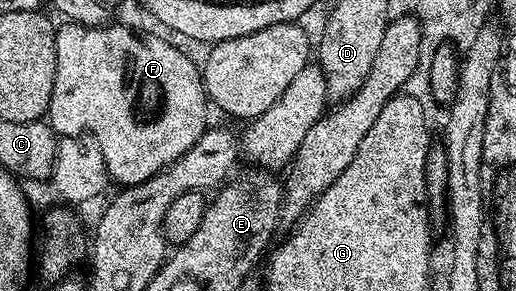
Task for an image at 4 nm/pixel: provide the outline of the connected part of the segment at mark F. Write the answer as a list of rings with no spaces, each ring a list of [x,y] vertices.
[[[71,22],[61,23],[56,28],[56,73],[54,74],[54,94],[50,98],[48,107],[47,123],[51,124],[57,137],[78,136],[87,134],[93,136],[102,150],[102,158],[106,162],[106,170],[113,181],[117,180],[117,185],[131,186],[134,184],[144,184],[152,176],[158,176],[165,168],[171,166],[175,160],[182,158],[194,142],[209,127],[208,108],[210,101],[204,91],[204,77],[201,69],[183,52],[180,48],[175,48],[168,40],[163,40],[160,36],[139,36],[136,32],[131,32],[128,28],[123,28],[115,22],[109,23],[103,28],[87,28],[81,24]]]

